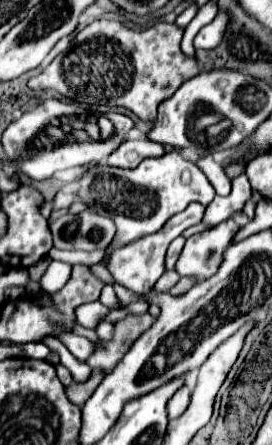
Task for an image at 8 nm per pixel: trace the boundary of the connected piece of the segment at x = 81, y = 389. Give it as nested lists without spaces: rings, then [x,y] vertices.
[[[93,371],[91,379],[85,381],[85,383],[77,383],[73,381],[65,391],[67,391],[67,397],[75,403],[75,405],[81,405],[83,401],[87,401],[87,397],[91,397],[93,389],[99,385],[99,381],[103,379],[103,373],[101,371]]]

